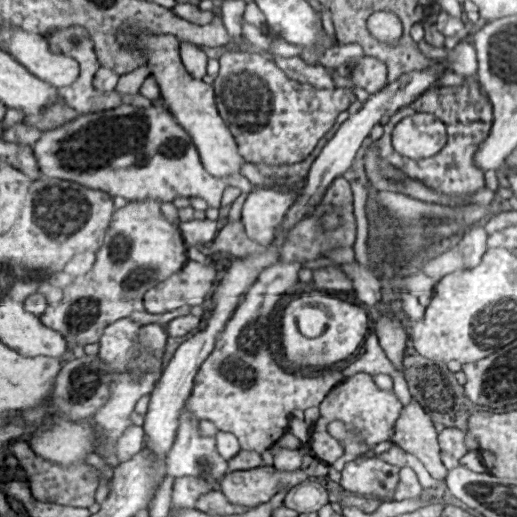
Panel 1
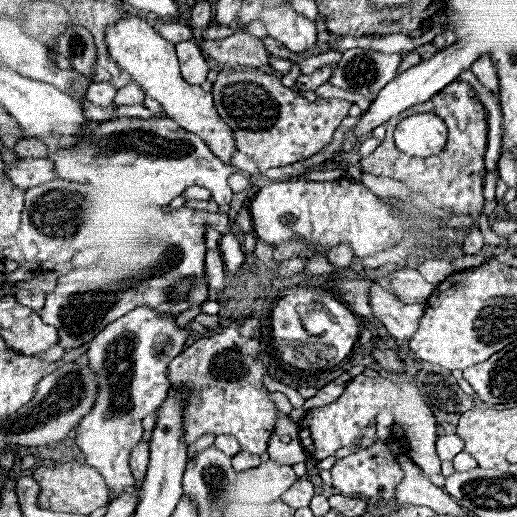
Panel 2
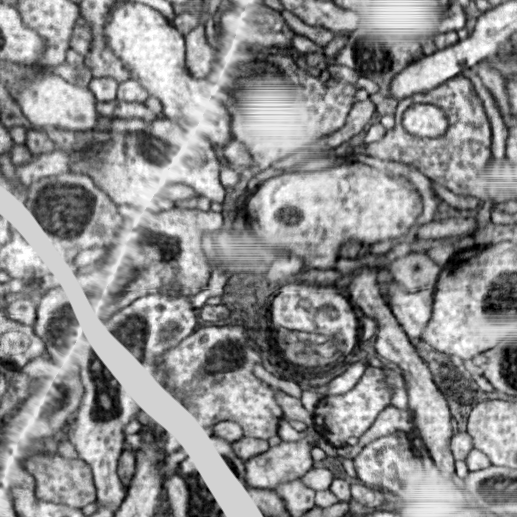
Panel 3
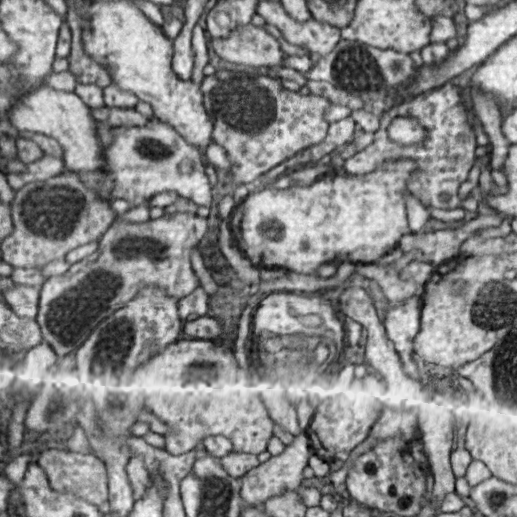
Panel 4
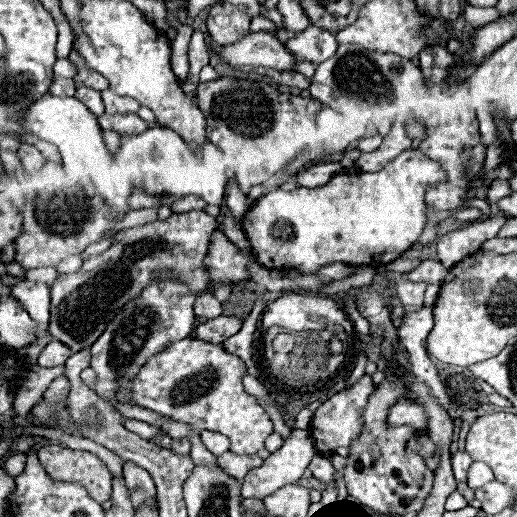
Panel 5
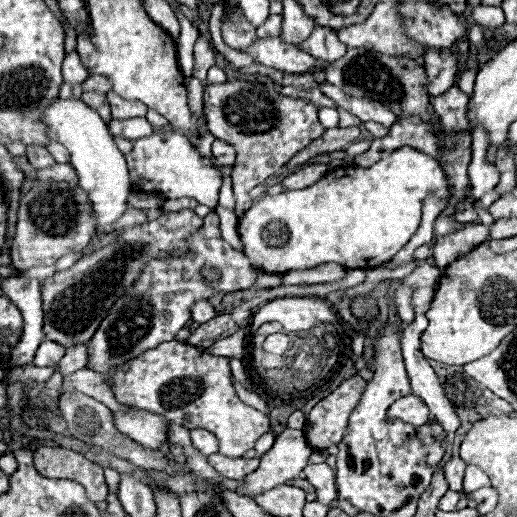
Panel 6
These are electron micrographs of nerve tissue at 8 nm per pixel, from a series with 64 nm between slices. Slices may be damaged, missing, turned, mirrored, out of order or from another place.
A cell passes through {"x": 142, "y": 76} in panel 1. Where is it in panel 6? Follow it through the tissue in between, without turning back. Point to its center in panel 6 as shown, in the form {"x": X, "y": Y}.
{"x": 122, "y": 110}

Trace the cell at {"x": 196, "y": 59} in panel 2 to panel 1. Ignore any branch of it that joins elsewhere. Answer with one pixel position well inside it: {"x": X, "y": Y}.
{"x": 196, "y": 62}

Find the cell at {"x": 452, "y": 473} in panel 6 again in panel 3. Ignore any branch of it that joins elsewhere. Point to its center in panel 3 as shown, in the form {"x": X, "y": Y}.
{"x": 462, "y": 444}

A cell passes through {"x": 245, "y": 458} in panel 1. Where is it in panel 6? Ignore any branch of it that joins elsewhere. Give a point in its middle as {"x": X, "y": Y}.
{"x": 237, "y": 469}

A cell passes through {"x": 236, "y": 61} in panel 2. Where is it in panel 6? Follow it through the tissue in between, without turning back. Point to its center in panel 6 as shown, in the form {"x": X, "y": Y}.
{"x": 272, "y": 53}

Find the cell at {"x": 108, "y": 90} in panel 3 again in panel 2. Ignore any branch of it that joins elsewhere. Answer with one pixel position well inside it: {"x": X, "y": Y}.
{"x": 103, "y": 93}

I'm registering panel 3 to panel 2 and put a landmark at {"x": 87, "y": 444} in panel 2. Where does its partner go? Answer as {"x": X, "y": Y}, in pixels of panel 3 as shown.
{"x": 79, "y": 440}

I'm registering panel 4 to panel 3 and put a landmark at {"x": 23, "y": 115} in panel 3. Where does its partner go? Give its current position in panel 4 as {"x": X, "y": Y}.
{"x": 8, "y": 119}

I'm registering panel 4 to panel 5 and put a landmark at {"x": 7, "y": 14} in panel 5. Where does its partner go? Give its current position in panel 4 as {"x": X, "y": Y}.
{"x": 8, "y": 12}

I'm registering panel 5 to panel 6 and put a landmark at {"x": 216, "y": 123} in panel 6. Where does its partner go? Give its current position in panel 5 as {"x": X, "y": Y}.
{"x": 209, "y": 124}

